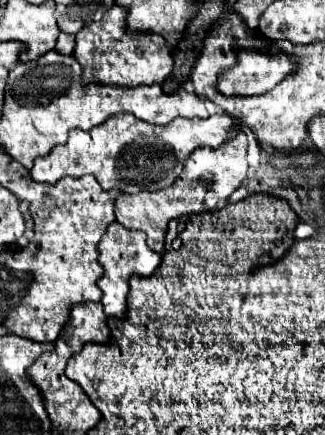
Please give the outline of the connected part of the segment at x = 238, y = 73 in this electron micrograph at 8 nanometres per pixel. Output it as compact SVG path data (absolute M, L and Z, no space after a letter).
M241 49L235 69L227 69L219 77L219 93L223 95L259 95L271 91L293 65L285 55L267 57L253 49Z

